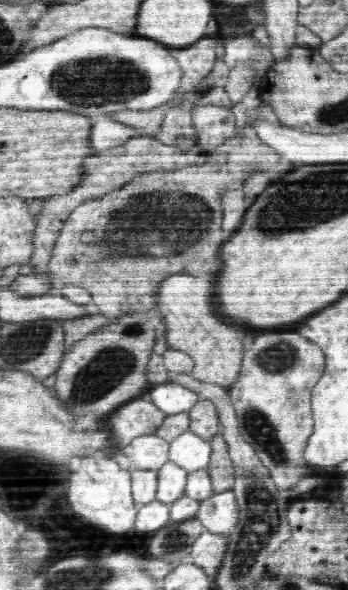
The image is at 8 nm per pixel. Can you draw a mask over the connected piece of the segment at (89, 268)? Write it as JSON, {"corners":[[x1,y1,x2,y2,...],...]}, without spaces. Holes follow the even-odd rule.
{"corners":[[246,124,240,135,235,134,223,144,208,151,207,160,202,165,191,165,172,171,147,171,131,178,131,182,125,183,117,190,111,190,102,197,87,199,87,202,75,207,55,245,48,264,51,288,45,293,59,295,66,284,76,284,89,292,97,304,94,308,98,312,115,316,154,308,163,280,179,272,175,270,175,260,179,262,181,272,187,272,192,276,199,275,199,272,220,272,223,262,217,256,201,254,217,254,217,250,225,242,221,232,224,218,222,194,229,190,241,190,253,170,269,171,280,161,279,153,271,145,263,143,257,137,255,129],[85,231,95,234,95,244,81,242,81,236],[161,264,169,264,171,270,161,270]]}

